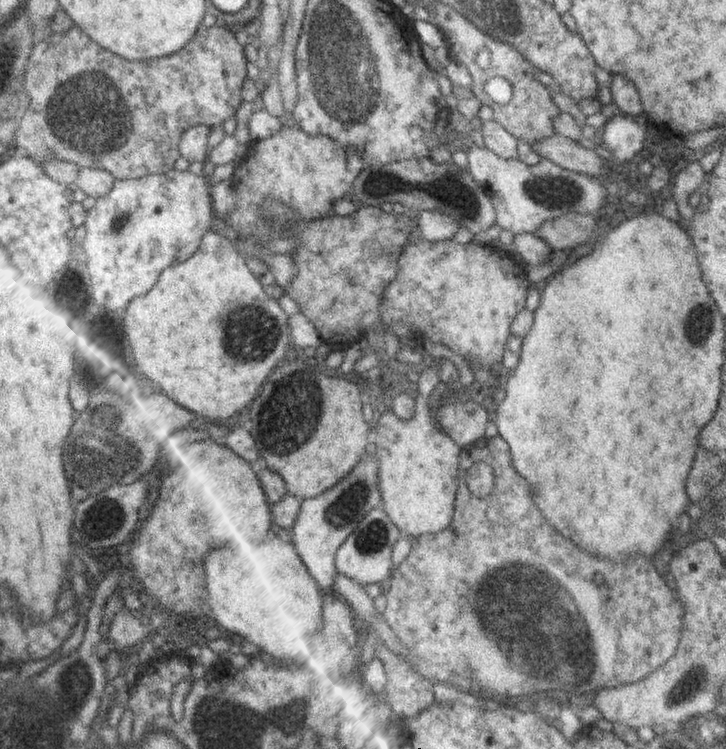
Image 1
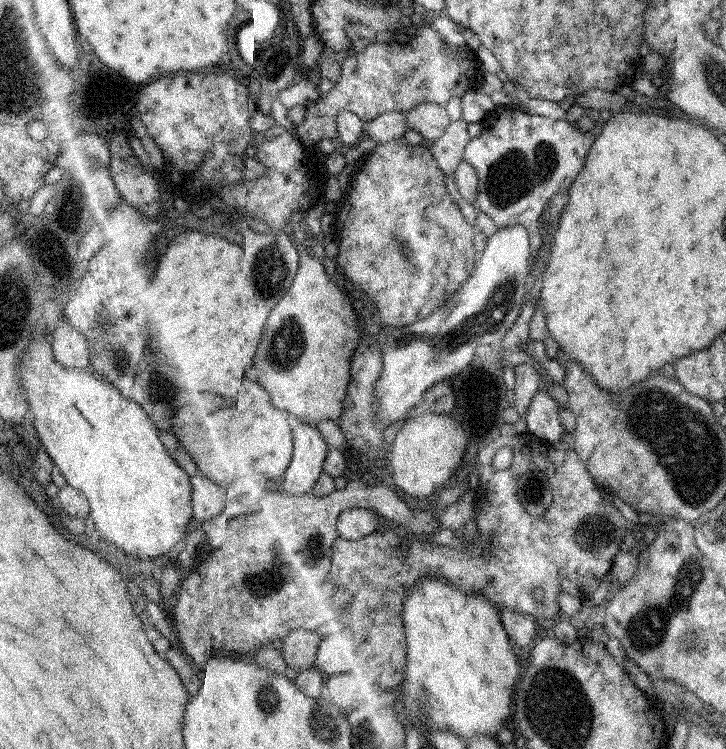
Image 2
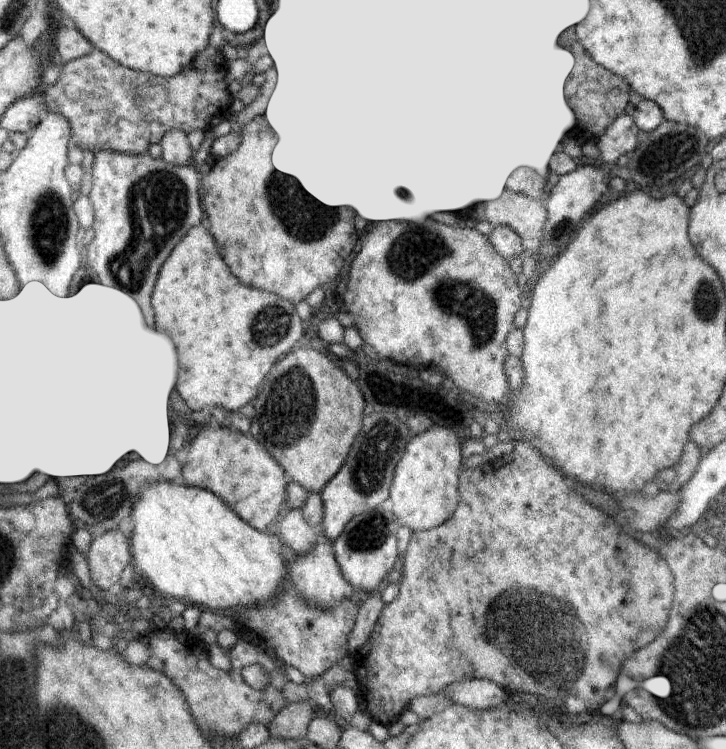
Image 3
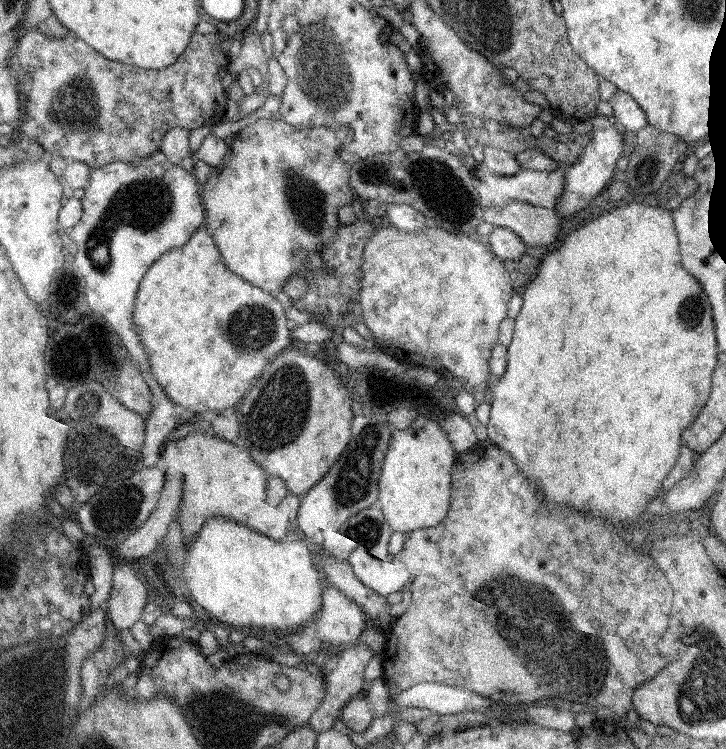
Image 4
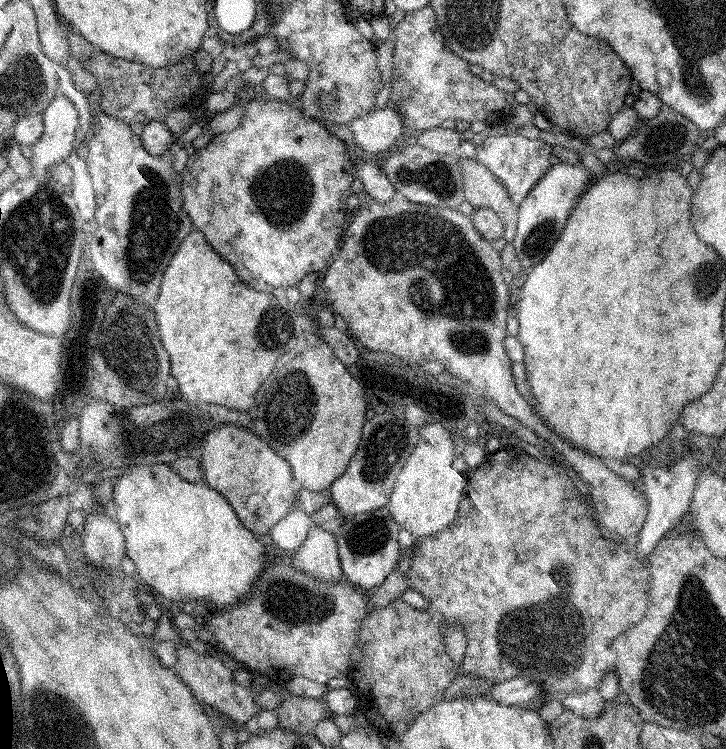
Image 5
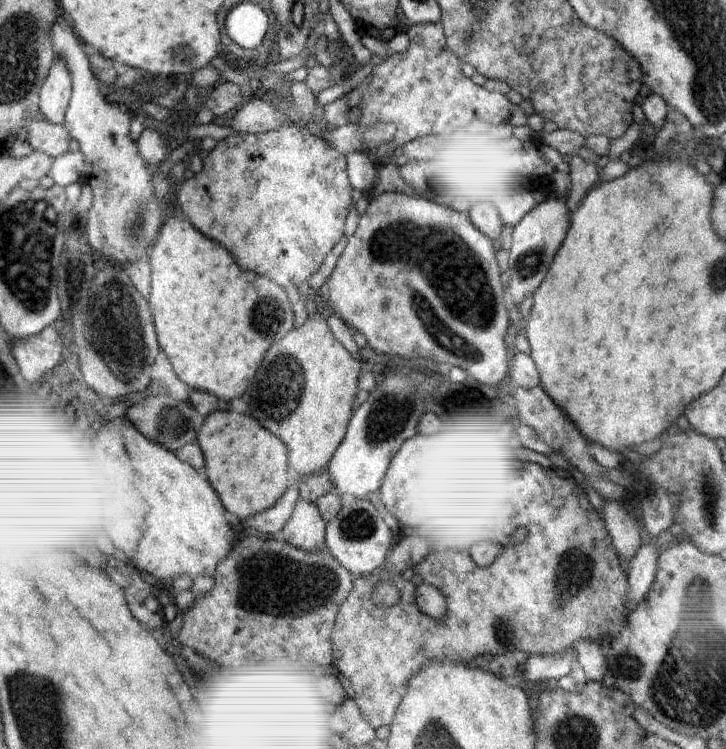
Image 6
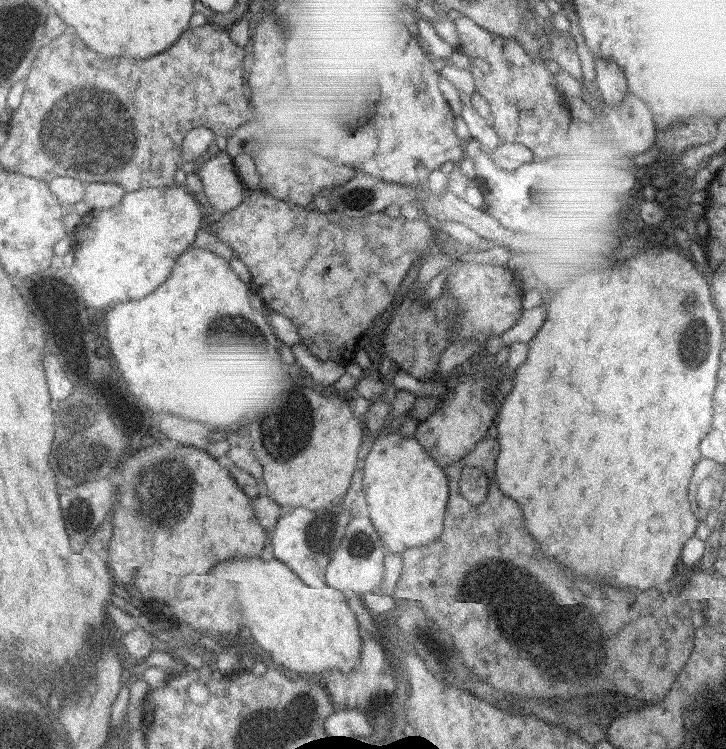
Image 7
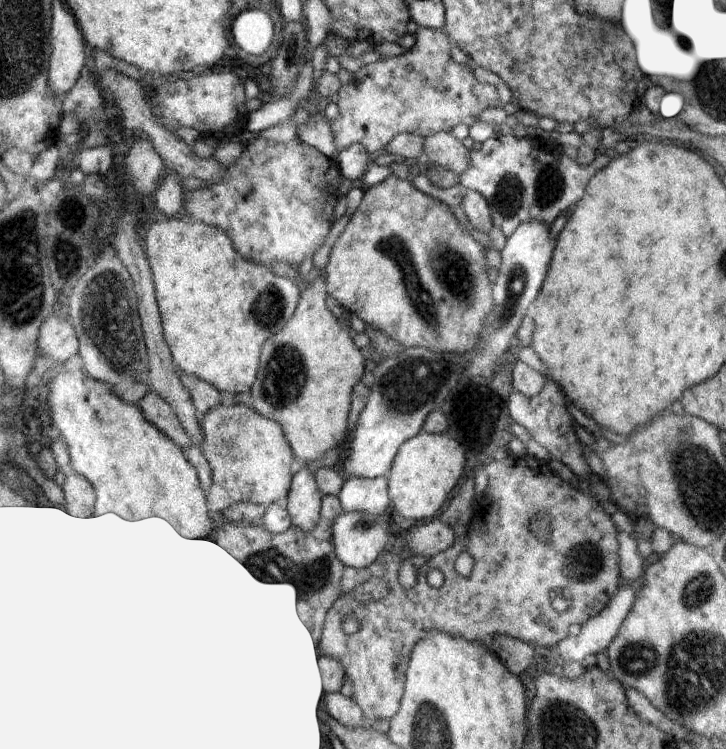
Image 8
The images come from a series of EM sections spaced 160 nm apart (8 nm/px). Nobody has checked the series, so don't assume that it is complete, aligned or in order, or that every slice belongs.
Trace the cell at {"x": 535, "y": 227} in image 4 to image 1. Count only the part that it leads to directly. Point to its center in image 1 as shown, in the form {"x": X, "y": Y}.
{"x": 567, "y": 233}

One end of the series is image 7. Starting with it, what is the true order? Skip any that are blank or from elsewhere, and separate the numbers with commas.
7, 1, 4, 3, 5, 6, 8, 2

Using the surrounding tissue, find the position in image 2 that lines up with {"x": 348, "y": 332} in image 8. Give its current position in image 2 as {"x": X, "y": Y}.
{"x": 346, "y": 312}

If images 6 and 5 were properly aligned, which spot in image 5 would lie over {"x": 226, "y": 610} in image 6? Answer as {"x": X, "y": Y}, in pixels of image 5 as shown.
{"x": 233, "y": 617}

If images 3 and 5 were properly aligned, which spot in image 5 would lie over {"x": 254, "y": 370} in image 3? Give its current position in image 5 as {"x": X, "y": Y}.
{"x": 261, "y": 377}

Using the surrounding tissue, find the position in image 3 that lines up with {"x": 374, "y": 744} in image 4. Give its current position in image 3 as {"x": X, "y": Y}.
{"x": 361, "y": 740}

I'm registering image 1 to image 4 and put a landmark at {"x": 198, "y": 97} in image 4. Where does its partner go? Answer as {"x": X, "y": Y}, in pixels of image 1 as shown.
{"x": 206, "y": 95}

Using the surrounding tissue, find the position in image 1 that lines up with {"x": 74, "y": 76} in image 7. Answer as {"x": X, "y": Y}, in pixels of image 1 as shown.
{"x": 83, "y": 71}

